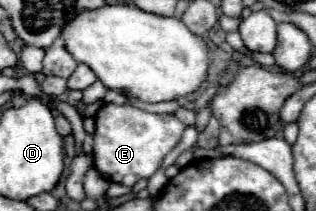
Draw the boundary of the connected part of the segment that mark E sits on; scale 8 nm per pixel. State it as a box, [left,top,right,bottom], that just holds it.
[94,103,186,187]

